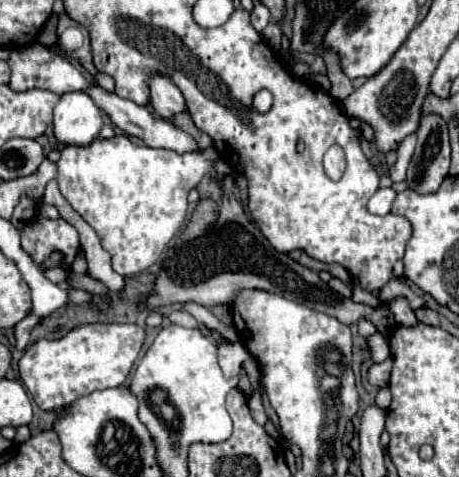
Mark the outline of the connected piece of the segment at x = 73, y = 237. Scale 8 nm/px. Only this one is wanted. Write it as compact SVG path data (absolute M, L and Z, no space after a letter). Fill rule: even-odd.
M34 218L26 226L26 230L22 230L20 242L22 242L22 250L30 252L32 260L38 266L42 266L50 258L52 252L62 254L64 262L60 266L44 270L44 276L50 282L60 284L70 278L72 262L80 252L80 238L72 224L68 224L62 218L58 218L58 220Z

